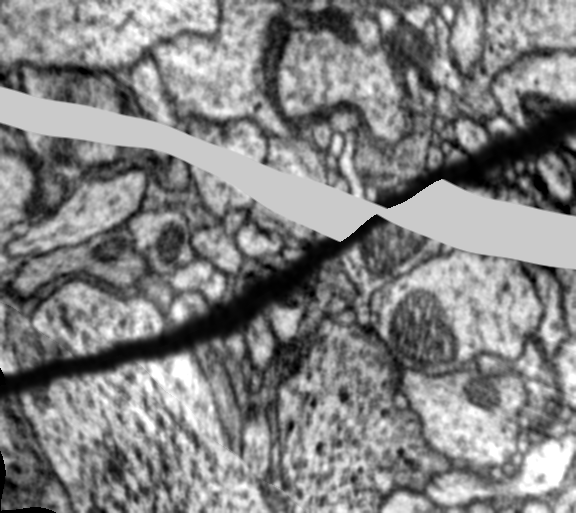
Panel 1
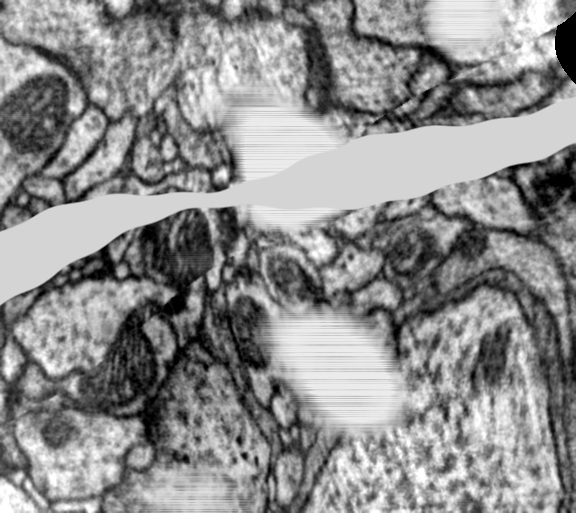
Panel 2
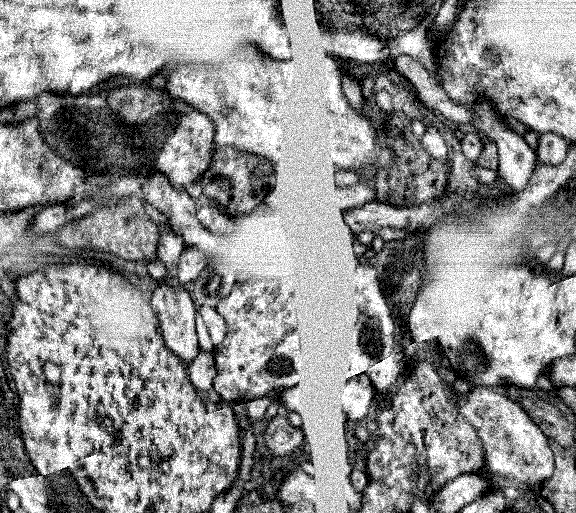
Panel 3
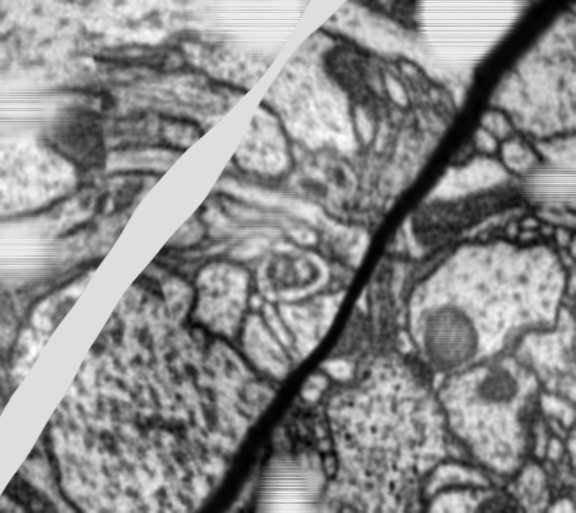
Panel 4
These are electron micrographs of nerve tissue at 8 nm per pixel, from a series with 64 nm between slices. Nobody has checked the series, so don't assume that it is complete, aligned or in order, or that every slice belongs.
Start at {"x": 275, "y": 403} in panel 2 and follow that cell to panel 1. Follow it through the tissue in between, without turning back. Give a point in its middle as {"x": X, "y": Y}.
{"x": 260, "y": 345}

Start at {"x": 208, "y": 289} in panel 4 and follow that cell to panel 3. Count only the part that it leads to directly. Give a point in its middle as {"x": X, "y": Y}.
{"x": 176, "y": 312}

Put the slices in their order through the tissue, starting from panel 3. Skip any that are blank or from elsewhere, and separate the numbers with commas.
3, 4, 1, 2

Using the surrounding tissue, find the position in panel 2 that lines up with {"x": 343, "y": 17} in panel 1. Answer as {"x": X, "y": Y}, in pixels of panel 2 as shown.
{"x": 247, "y": 12}

